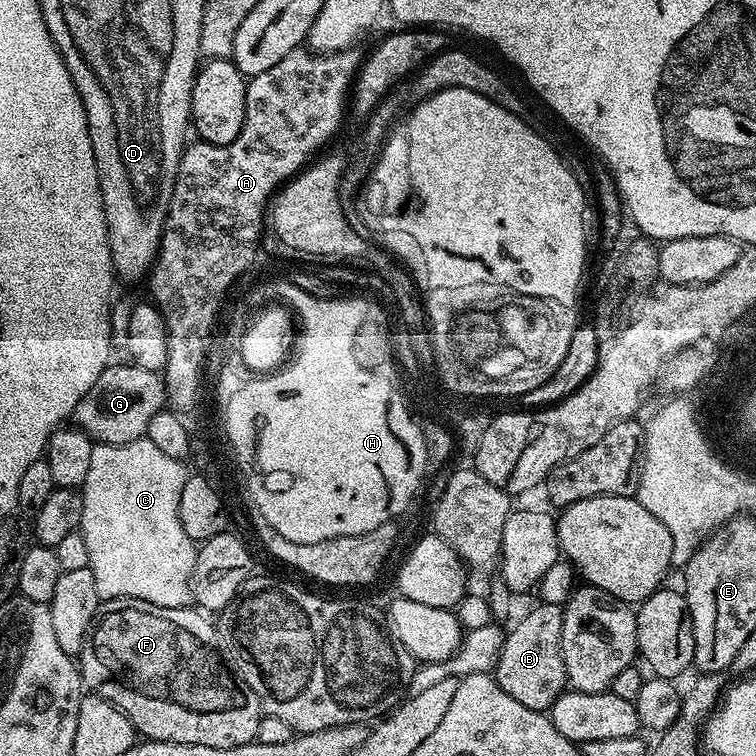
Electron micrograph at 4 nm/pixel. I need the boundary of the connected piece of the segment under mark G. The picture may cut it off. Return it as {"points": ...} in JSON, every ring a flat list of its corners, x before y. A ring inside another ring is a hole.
{"points":[[131,362,123,363,113,363,104,369,98,382,94,382,82,402,78,402,74,413,75,427,98,444,125,444,141,439,147,433,150,418,166,404,164,378,160,372,142,370,142,366]]}

